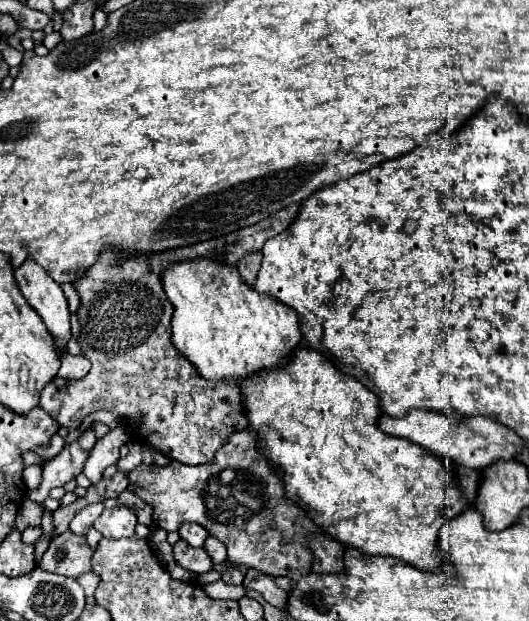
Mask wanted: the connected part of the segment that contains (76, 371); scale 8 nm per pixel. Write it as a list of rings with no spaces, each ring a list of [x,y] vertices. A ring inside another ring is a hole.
[[[68,352],[62,354],[62,366],[58,370],[60,378],[68,378],[68,380],[78,380],[84,378],[90,370],[90,362],[84,356],[70,356]]]

